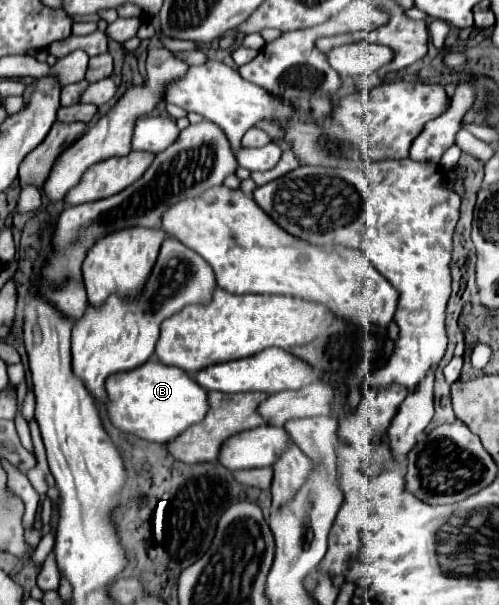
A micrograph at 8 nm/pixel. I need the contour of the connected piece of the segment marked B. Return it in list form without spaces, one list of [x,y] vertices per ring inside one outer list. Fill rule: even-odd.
[[[149,359],[135,371],[111,375],[111,379],[107,379],[107,395],[111,395],[111,407],[107,407],[107,413],[113,425],[155,443],[171,443],[185,433],[187,427],[201,423],[209,411],[207,391],[183,369],[163,365],[157,359]]]

